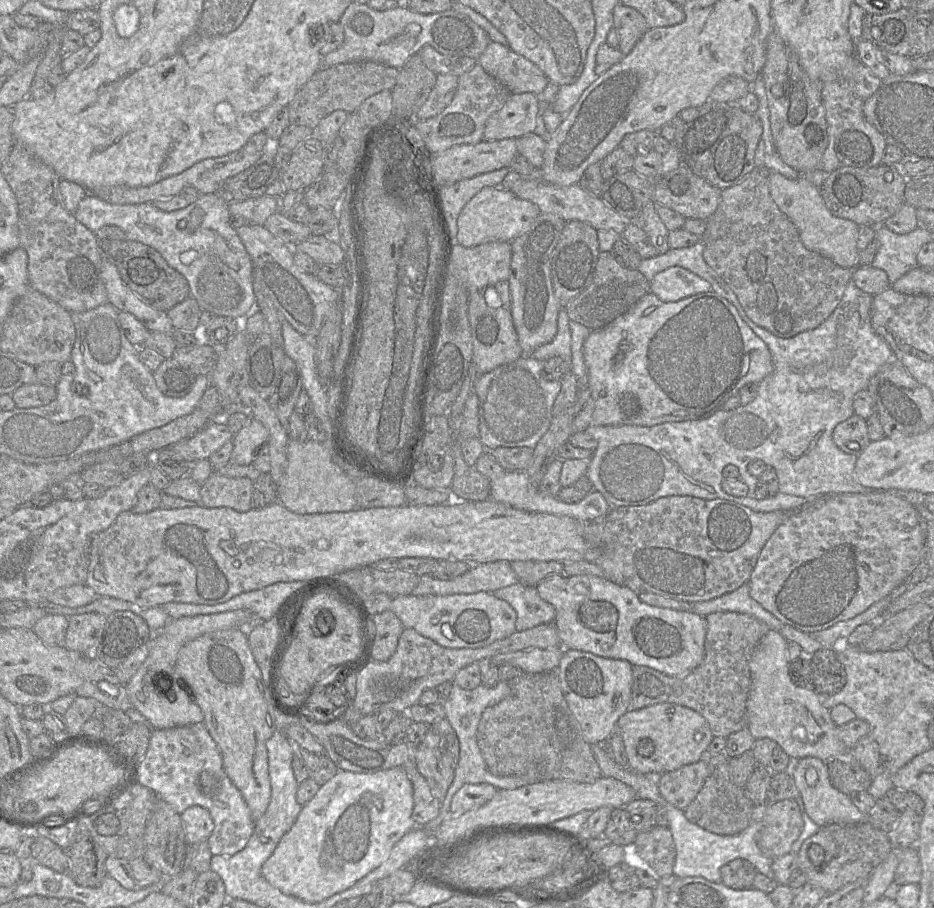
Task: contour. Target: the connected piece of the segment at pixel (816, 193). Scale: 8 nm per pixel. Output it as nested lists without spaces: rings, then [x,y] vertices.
[[[771,172],[769,187],[774,202],[795,225],[803,244],[809,250],[820,253],[842,268],[855,269],[859,266],[859,225],[834,216],[825,205],[819,189],[807,176],[800,175],[796,179],[789,179],[778,172]]]

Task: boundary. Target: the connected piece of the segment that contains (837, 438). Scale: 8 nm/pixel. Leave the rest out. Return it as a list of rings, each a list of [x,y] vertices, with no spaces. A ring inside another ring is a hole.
[[[852,415],[834,428],[832,438],[840,450],[858,457],[870,443],[866,420]]]

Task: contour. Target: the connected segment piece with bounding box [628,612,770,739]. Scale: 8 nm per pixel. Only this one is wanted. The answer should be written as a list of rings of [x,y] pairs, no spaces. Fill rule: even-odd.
[[[717,612],[705,617],[706,639],[702,663],[685,676],[669,676],[645,666],[633,666],[628,711],[672,703],[702,715],[714,737],[727,738],[746,727],[746,706],[751,688],[749,663],[762,638],[770,631],[757,618],[738,612]]]

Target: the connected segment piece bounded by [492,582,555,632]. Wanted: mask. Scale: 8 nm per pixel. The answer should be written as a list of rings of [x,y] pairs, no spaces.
[[[517,582],[492,593],[496,598],[506,601],[516,612],[516,632],[553,624],[555,609],[540,597],[536,587]]]

